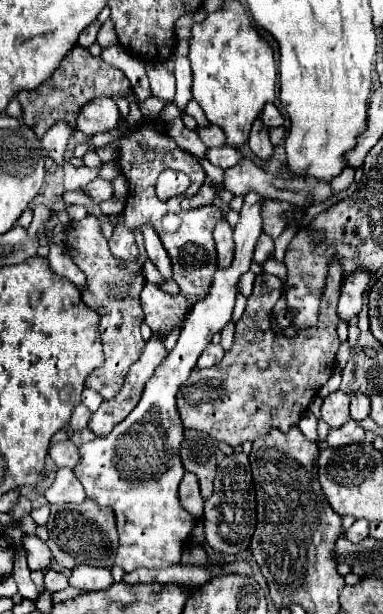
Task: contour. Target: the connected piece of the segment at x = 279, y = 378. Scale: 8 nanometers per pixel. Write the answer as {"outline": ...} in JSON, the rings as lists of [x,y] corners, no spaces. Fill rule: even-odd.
{"outline":[[[329,266],[329,282],[325,288],[325,298],[321,298],[321,314],[315,326],[301,330],[295,338],[275,336],[269,324],[269,314],[275,302],[279,300],[281,280],[273,274],[259,274],[253,286],[253,294],[247,298],[247,308],[241,320],[235,324],[235,342],[229,352],[225,352],[223,360],[209,368],[195,368],[189,380],[177,392],[177,412],[185,428],[205,430],[213,434],[215,440],[225,442],[229,446],[241,446],[243,442],[255,442],[261,436],[267,436],[271,428],[287,432],[291,426],[297,426],[301,414],[307,410],[311,398],[319,392],[319,388],[329,380],[335,368],[335,354],[339,350],[337,338],[337,300],[341,288],[341,266]]]}

